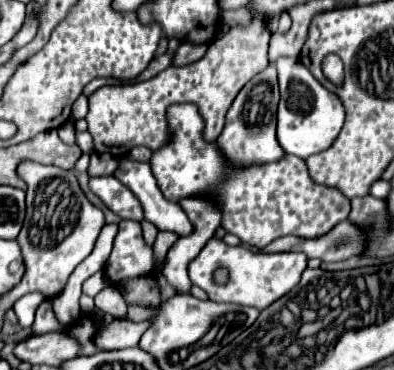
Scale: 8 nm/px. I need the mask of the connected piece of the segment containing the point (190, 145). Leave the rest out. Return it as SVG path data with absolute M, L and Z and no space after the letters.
M193 104L183 106L171 106L167 112L169 128L171 128L171 142L152 153L150 166L159 188L165 198L171 202L177 202L183 196L197 196L197 194L209 194L213 200L217 200L223 208L223 228L235 236L239 236L245 244L265 248L269 242L273 242L279 236L295 234L299 238L319 238L327 234L331 228L335 228L339 222L343 222L349 216L351 202L339 188L327 188L323 184L317 184L311 180L307 164L303 158L297 156L285 156L279 162L265 164L265 166L249 166L235 170L227 164L227 160L221 156L215 142L203 140L203 120Z

